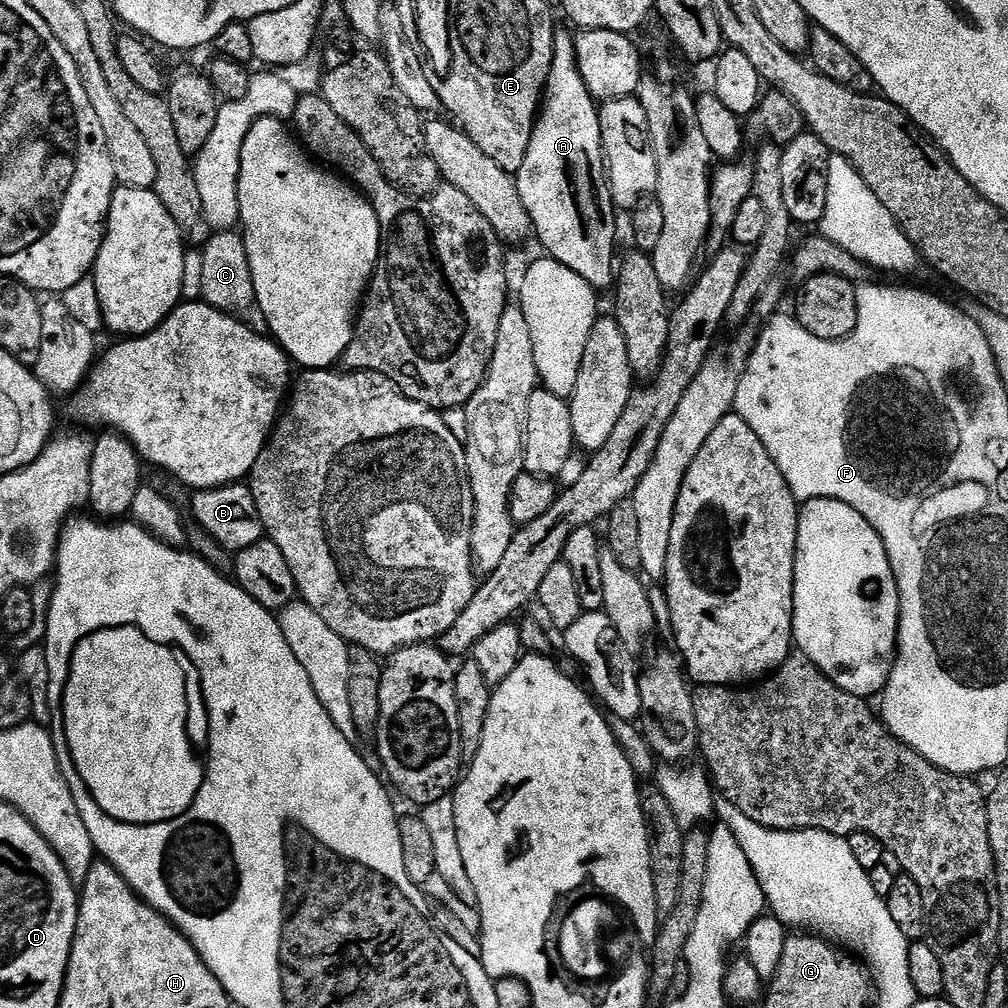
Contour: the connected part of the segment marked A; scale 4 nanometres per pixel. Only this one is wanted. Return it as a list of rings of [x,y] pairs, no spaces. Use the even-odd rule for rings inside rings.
[[[557,30],[554,34],[554,58],[542,100],[522,170],[514,173],[518,194],[522,194],[522,206],[526,206],[532,219],[535,239],[540,239],[541,246],[548,251],[545,253],[551,259],[574,270],[574,274],[582,277],[591,288],[611,289],[614,284],[612,255],[616,252],[618,209],[612,202],[612,189],[608,186],[604,143],[600,133],[600,110],[590,90],[586,90],[586,82],[582,82],[582,74],[576,65],[576,36],[573,33]]]

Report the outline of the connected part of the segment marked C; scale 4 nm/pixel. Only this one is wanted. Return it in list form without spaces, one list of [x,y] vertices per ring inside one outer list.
[[[213,231],[202,245],[202,290],[203,303],[237,317],[249,327],[260,330],[265,327],[264,315],[254,294],[254,278],[250,274],[250,264],[246,258],[243,235],[239,231]]]

